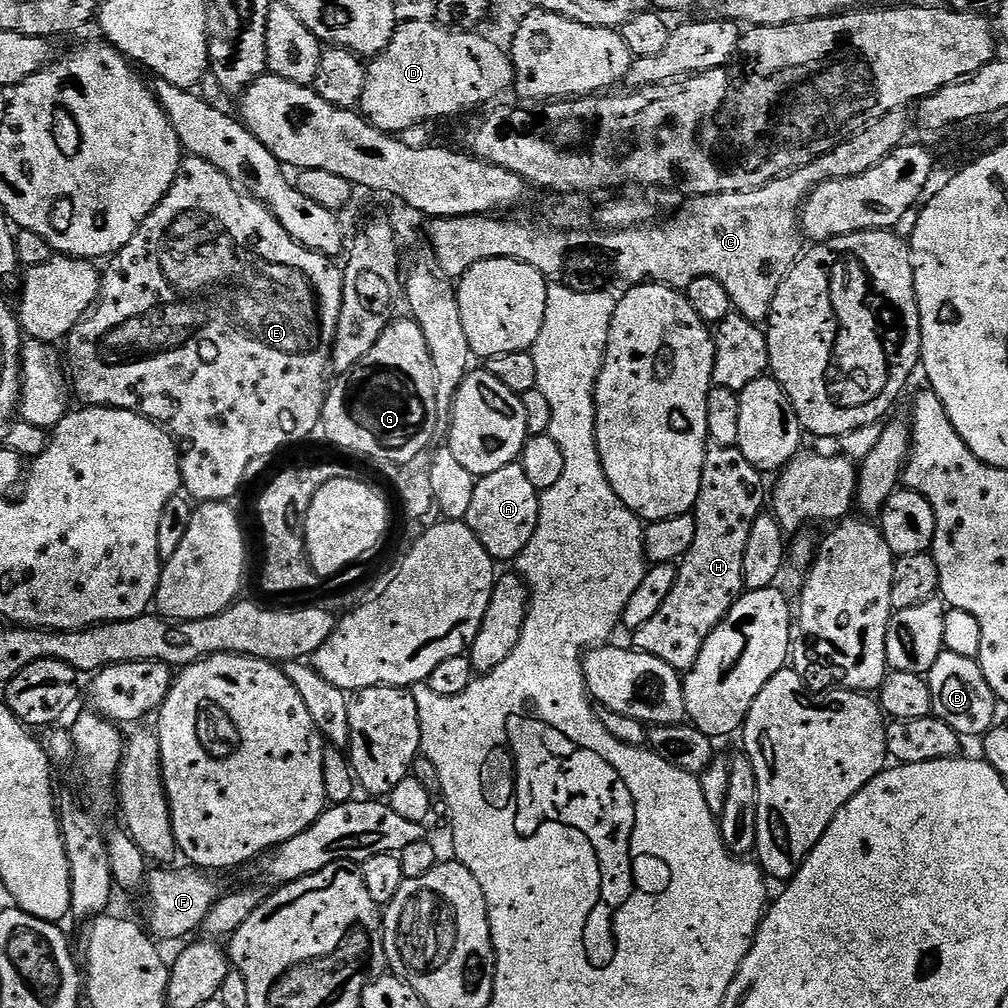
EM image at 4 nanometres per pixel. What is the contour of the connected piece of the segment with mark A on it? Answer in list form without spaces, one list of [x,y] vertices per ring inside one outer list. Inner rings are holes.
[[[517,462],[502,466],[502,470],[494,470],[494,474],[486,474],[477,479],[466,523],[478,542],[486,546],[493,560],[512,562],[518,554],[522,554],[522,550],[526,550],[526,542],[534,538],[539,509],[540,493],[530,483],[530,478],[526,478],[526,470]]]

